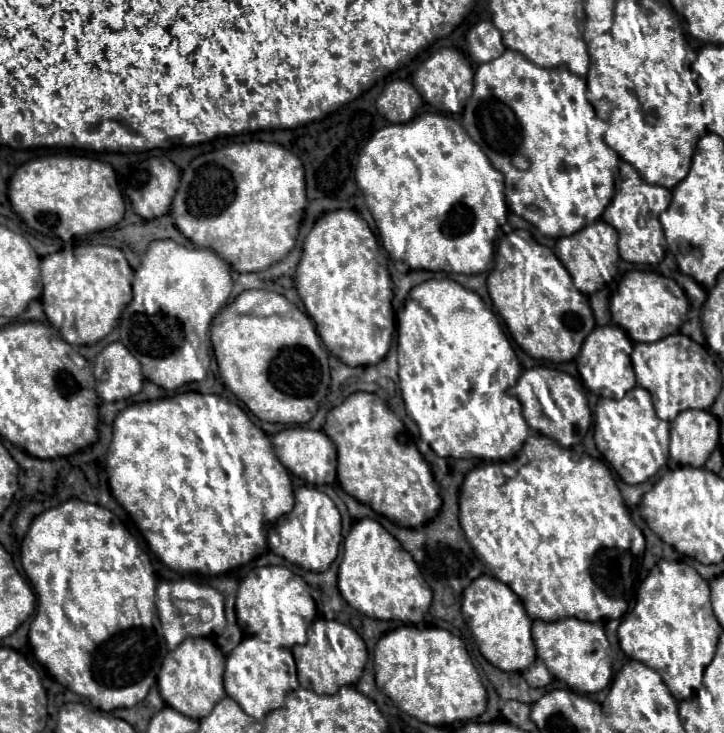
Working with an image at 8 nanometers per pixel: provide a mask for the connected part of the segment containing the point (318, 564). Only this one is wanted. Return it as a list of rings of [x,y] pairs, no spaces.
[[[299,487],[295,491],[295,507],[283,515],[275,525],[277,539],[269,539],[269,549],[289,563],[299,565],[305,571],[327,571],[335,561],[341,543],[341,515],[335,503],[313,487]]]

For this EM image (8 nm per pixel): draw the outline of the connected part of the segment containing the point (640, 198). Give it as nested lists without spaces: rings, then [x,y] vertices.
[[[625,161],[619,163],[621,169],[621,185],[615,193],[613,201],[603,213],[603,221],[611,223],[619,233],[619,253],[629,263],[661,263],[665,257],[665,235],[663,227],[659,223],[659,215],[669,207],[671,203],[671,191],[661,185],[649,185],[645,183],[639,173]]]

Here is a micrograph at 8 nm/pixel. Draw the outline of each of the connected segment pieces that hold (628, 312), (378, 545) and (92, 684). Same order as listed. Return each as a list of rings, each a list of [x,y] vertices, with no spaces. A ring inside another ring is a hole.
[[[653,271],[625,273],[610,303],[613,323],[625,329],[633,343],[653,343],[665,335],[677,333],[688,310],[689,302],[683,289],[674,280]]]
[[[369,517],[359,519],[345,539],[343,561],[339,565],[339,591],[353,609],[367,617],[403,623],[419,623],[433,599],[413,557],[381,523]]]
[[[67,501],[37,515],[21,545],[21,565],[39,597],[37,615],[29,627],[29,643],[35,659],[50,675],[67,689],[87,697],[93,707],[113,711],[133,707],[145,699],[149,687],[157,681],[161,661],[167,655],[167,645],[161,635],[155,611],[155,575],[139,559],[135,537],[113,517],[111,511]],[[75,545],[73,569],[61,563],[61,547],[69,551]]]

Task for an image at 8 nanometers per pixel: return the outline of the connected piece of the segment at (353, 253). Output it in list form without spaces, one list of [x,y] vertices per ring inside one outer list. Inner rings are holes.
[[[339,209],[317,219],[305,237],[295,287],[317,325],[325,347],[345,365],[375,365],[391,345],[396,332],[393,288],[388,258],[367,221],[354,209]]]

